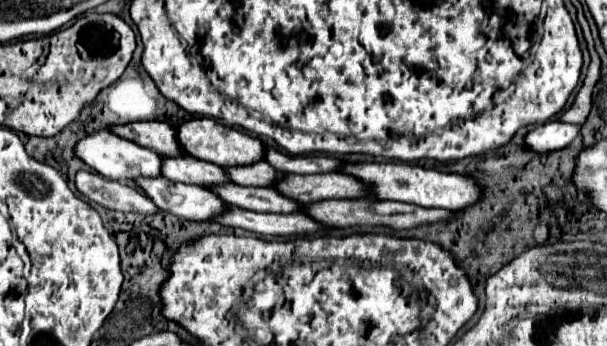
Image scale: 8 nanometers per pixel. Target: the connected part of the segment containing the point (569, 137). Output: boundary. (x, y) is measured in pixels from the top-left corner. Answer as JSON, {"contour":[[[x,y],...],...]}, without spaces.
{"contour":[[[551,120],[551,122],[541,124],[535,130],[531,130],[527,134],[525,142],[535,152],[561,150],[577,138],[579,130],[581,130],[579,124],[567,124],[567,122],[561,122],[561,120]]]}

